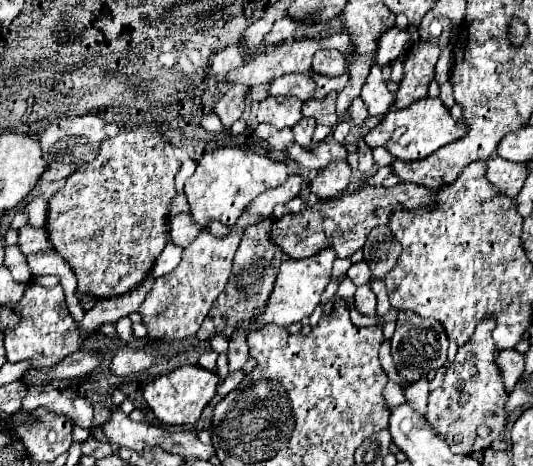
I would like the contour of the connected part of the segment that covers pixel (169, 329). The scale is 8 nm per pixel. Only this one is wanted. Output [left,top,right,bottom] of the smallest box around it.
[140,175,304,341]

